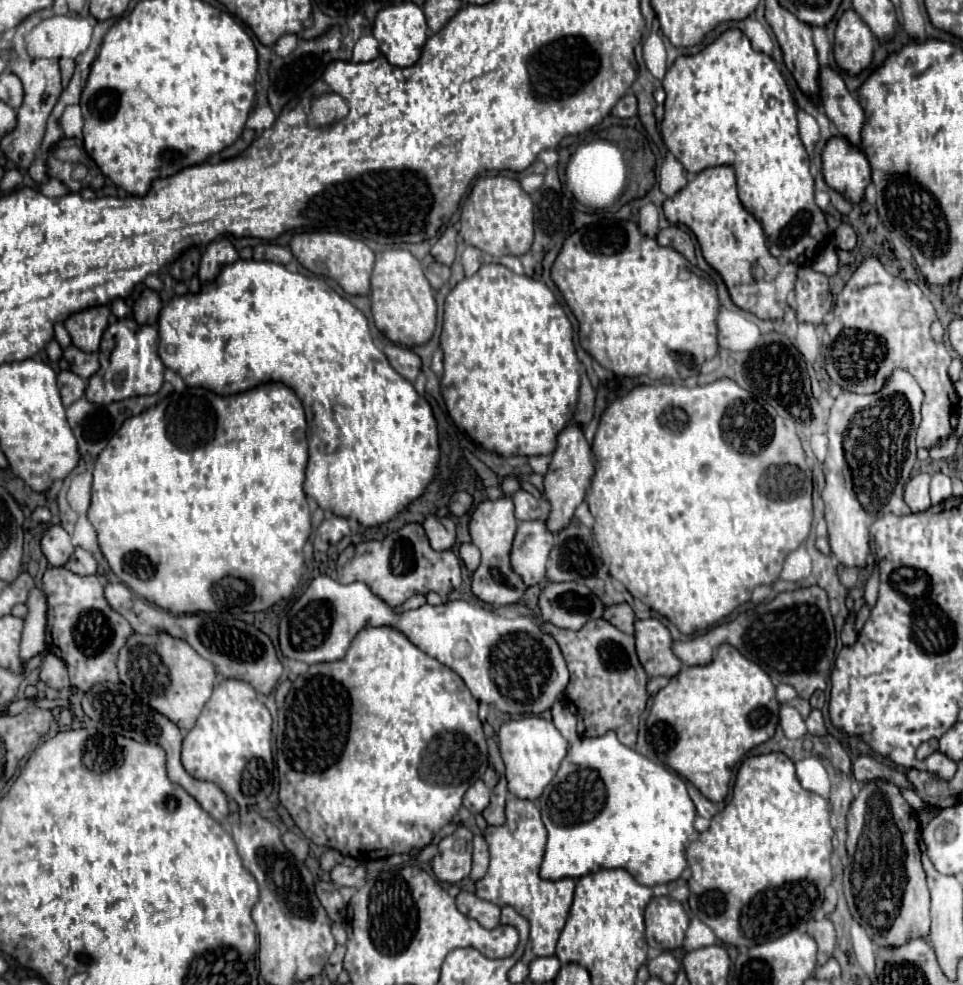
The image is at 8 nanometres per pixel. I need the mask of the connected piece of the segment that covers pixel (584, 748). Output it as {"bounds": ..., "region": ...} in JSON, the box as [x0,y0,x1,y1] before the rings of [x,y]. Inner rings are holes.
{"bounds":[540,731,696,887],"region":[[[608,731],[606,735],[602,737],[590,737],[590,739],[576,739],[568,753],[566,753],[566,759],[562,761],[556,777],[552,779],[552,783],[542,791],[540,795],[540,813],[542,813],[542,821],[546,825],[546,831],[548,831],[548,845],[546,845],[546,855],[544,855],[544,861],[542,861],[542,867],[540,867],[540,877],[542,879],[564,879],[564,877],[572,877],[572,879],[578,879],[578,877],[584,877],[588,873],[594,873],[594,871],[600,871],[600,869],[626,869],[638,883],[642,885],[648,885],[648,887],[654,887],[654,885],[660,885],[660,883],[668,883],[668,881],[674,881],[680,877],[680,873],[686,869],[686,843],[688,843],[688,835],[694,833],[694,817],[696,817],[696,807],[692,803],[692,799],[688,797],[688,791],[686,791],[686,783],[682,781],[682,777],[662,765],[656,765],[654,761],[650,761],[648,757],[636,753],[634,749],[622,745],[616,737],[614,731]]]}

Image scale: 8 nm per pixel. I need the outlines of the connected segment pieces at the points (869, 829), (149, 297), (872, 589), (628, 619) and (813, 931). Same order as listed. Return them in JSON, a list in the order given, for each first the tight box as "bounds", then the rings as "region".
[{"bounds":[844,779,930,947],"region":[[[884,779],[870,781],[862,787],[848,811],[848,859],[844,867],[844,895],[852,917],[866,929],[876,947],[902,947],[910,939],[926,939],[930,935],[930,891],[922,867],[918,847],[920,823],[916,811],[900,795],[900,789]]]},{"bounds":[132,289,160,323],"region":[[[144,289],[140,293],[140,297],[134,301],[132,305],[132,311],[134,311],[134,317],[138,323],[150,323],[150,321],[156,321],[158,319],[158,313],[160,313],[160,297],[156,291],[152,289]]]},{"bounds":[864,569,878,609],"region":[[[876,569],[872,571],[870,579],[866,581],[866,593],[864,593],[864,597],[866,597],[868,607],[872,609],[874,603],[876,603],[876,599],[878,599],[878,571]]]},{"bounds":[602,603,634,633],"region":[[[618,603],[618,605],[610,605],[610,607],[606,607],[604,609],[604,613],[602,613],[602,617],[608,621],[608,623],[612,623],[614,627],[618,627],[620,631],[624,631],[624,633],[634,633],[634,611],[632,611],[632,607],[628,605],[628,603]]]},{"bounds":[808,917,836,965],"region":[[[828,917],[822,919],[812,919],[808,923],[808,933],[816,939],[818,943],[818,965],[826,963],[832,957],[832,951],[836,947],[836,931],[834,925]]]}]

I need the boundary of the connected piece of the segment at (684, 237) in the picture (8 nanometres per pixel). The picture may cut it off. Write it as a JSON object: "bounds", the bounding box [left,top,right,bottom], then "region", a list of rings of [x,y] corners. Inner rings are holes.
{"bounds":[656,227,694,261],"region":[[[668,227],[668,229],[662,229],[656,237],[656,241],[660,245],[666,245],[666,247],[674,247],[680,255],[684,255],[688,261],[694,259],[694,243],[690,239],[690,233],[682,227]]]}

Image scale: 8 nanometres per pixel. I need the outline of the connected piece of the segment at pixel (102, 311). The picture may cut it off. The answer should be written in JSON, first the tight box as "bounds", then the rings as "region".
{"bounds":[64,305,110,351],"region":[[[96,305],[82,309],[78,313],[72,313],[64,327],[68,329],[72,343],[82,351],[98,351],[102,331],[108,327],[108,315],[110,309],[106,305]]]}

